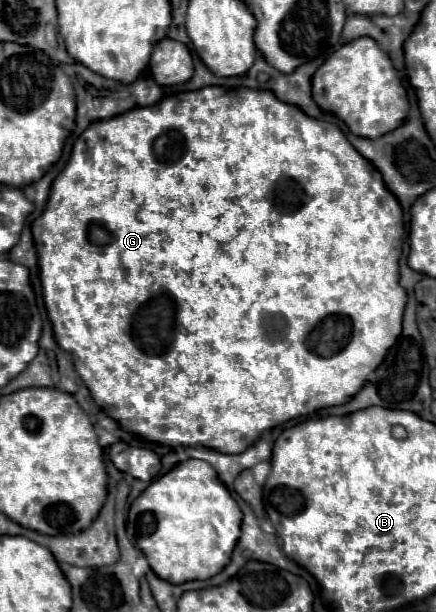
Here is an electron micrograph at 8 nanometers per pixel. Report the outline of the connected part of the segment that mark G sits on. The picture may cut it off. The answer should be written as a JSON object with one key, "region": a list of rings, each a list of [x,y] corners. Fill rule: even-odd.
{"region":[[[208,86],[198,89],[198,91],[184,91],[171,95],[171,97],[164,97],[160,103],[156,103],[152,107],[136,107],[136,109],[116,115],[112,119],[94,121],[76,139],[64,171],[52,183],[46,211],[32,223],[32,235],[34,235],[34,245],[38,251],[38,263],[40,263],[40,281],[42,281],[42,291],[44,291],[44,303],[48,309],[48,317],[54,325],[54,335],[58,335],[56,341],[64,351],[72,353],[72,357],[76,361],[74,367],[76,367],[80,379],[84,381],[84,385],[90,389],[94,403],[98,407],[102,407],[114,421],[118,421],[122,425],[130,421],[130,427],[122,427],[122,429],[150,443],[166,445],[166,447],[202,445],[202,447],[216,449],[220,453],[246,451],[250,447],[250,443],[254,443],[262,431],[272,429],[284,421],[296,419],[300,415],[314,413],[324,407],[348,403],[348,399],[352,399],[362,389],[362,385],[366,383],[366,377],[384,361],[388,349],[396,343],[396,339],[402,331],[402,313],[404,313],[404,305],[406,305],[406,291],[400,287],[399,283],[399,259],[400,247],[402,247],[400,237],[403,234],[405,234],[403,212],[396,195],[392,195],[388,191],[388,187],[380,179],[380,173],[376,171],[376,167],[372,167],[372,163],[368,159],[364,159],[350,145],[346,135],[340,135],[340,131],[336,131],[334,123],[308,117],[298,107],[276,99],[276,95],[272,91],[246,87],[228,89],[228,87],[222,86]]]}

